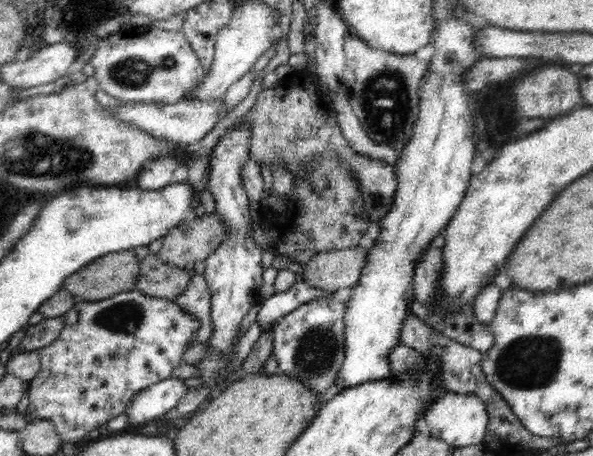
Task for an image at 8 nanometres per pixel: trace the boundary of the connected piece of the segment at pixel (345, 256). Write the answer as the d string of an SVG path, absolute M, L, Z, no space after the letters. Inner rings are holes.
M356 244L346 250L318 252L305 264L303 280L324 292L353 288L366 262L367 250Z

